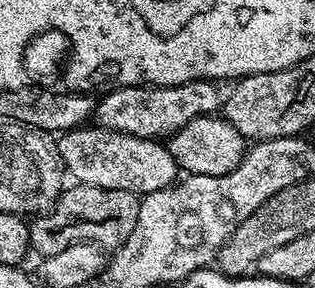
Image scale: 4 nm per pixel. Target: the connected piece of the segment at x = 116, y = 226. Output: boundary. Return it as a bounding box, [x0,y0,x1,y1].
[29,184,141,258]

